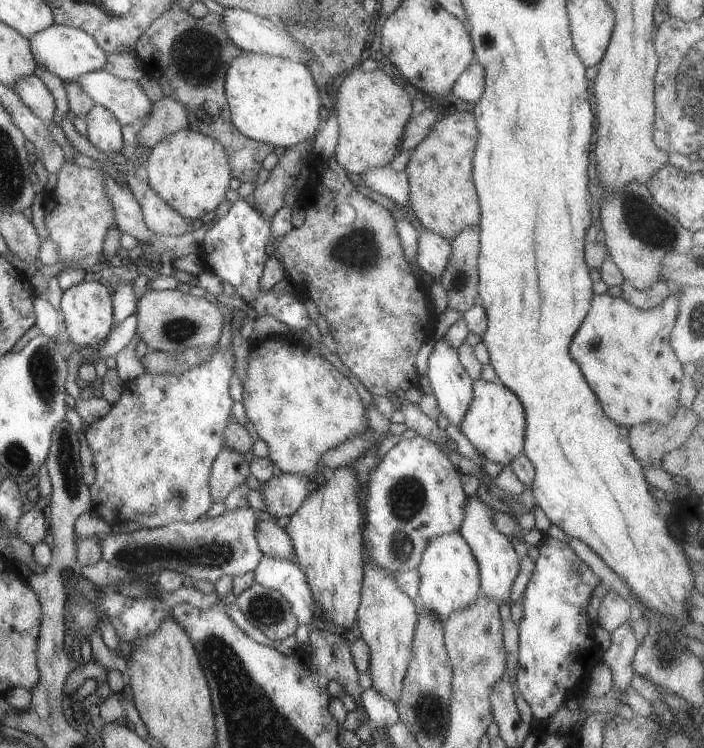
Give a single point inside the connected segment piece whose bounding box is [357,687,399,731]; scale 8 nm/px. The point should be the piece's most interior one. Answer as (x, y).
(381, 710)

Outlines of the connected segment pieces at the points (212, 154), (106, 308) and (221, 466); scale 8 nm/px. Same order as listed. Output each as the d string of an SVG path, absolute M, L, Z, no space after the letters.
M181 129L160 140L152 148L144 165L143 176L150 189L180 217L195 221L216 211L225 200L233 180L224 146L211 137L191 129Z
M80 282L64 291L60 309L63 312L67 326L68 339L76 347L97 347L102 345L111 330L115 311L113 308L113 294L98 282Z
M224 445L211 466L209 484L213 502L223 502L228 494L241 486L251 475L244 453L238 453Z

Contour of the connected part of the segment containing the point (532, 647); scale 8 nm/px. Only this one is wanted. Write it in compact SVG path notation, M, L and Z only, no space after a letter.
M546 536L538 548L540 558L534 566L532 578L523 596L524 618L519 624L520 665L515 682L518 691L530 705L533 718L542 722L554 715L560 706L570 699L579 699L584 692L584 683L591 676L596 664L603 662L605 650L590 634L588 606L602 580L587 566L567 543Z

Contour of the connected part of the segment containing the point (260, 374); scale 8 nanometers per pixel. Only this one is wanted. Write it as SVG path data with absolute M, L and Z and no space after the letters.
M291 335L278 336L276 340L270 336L268 340L252 342L248 358L248 377L242 383L243 404L247 418L256 427L258 438L268 445L269 458L282 473L299 475L320 486L326 480L319 471L324 454L341 443L365 434L370 428L367 410L356 388L312 345L305 344Z

